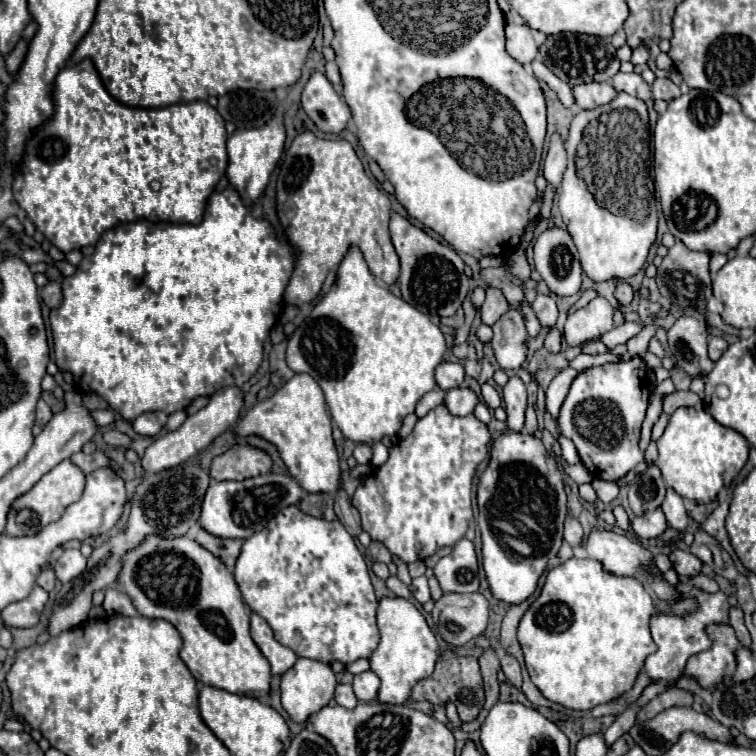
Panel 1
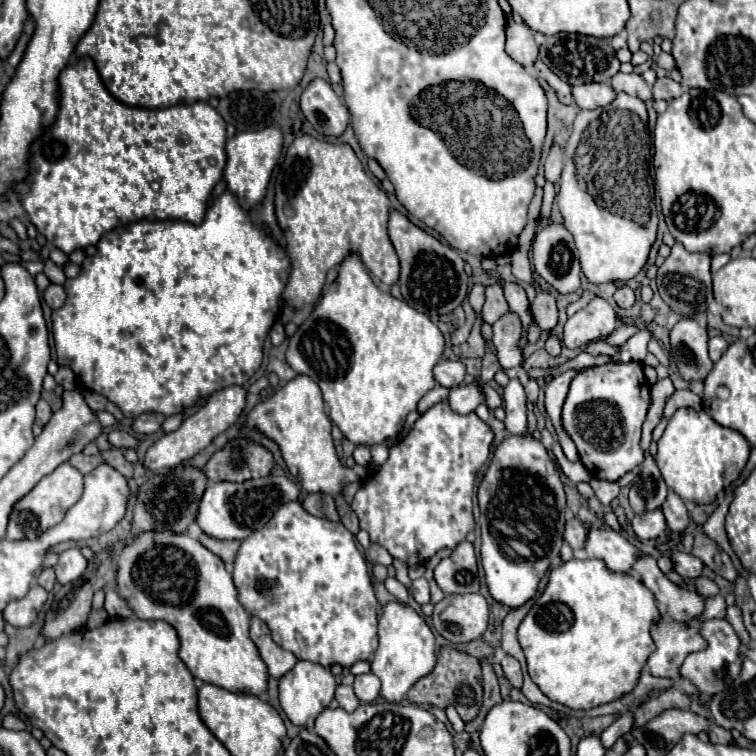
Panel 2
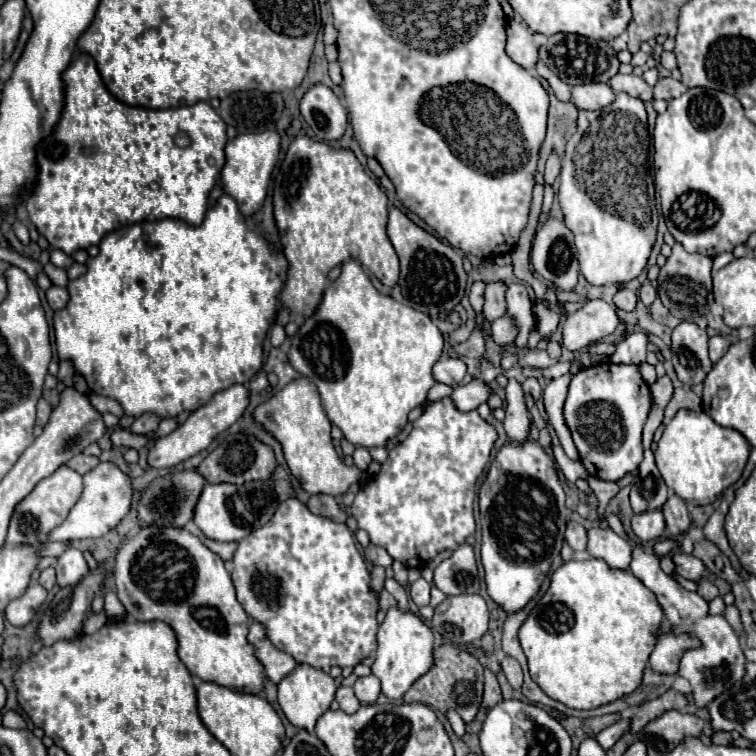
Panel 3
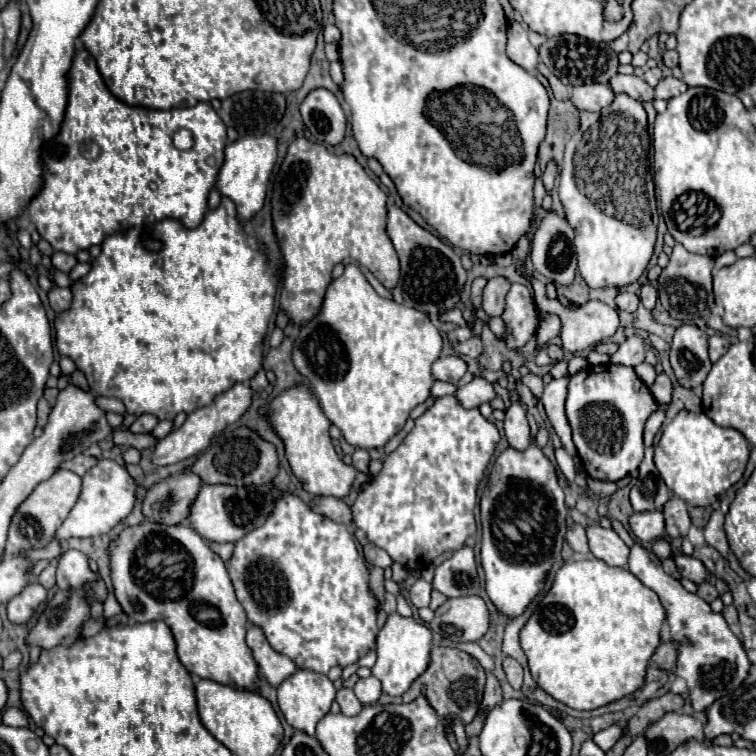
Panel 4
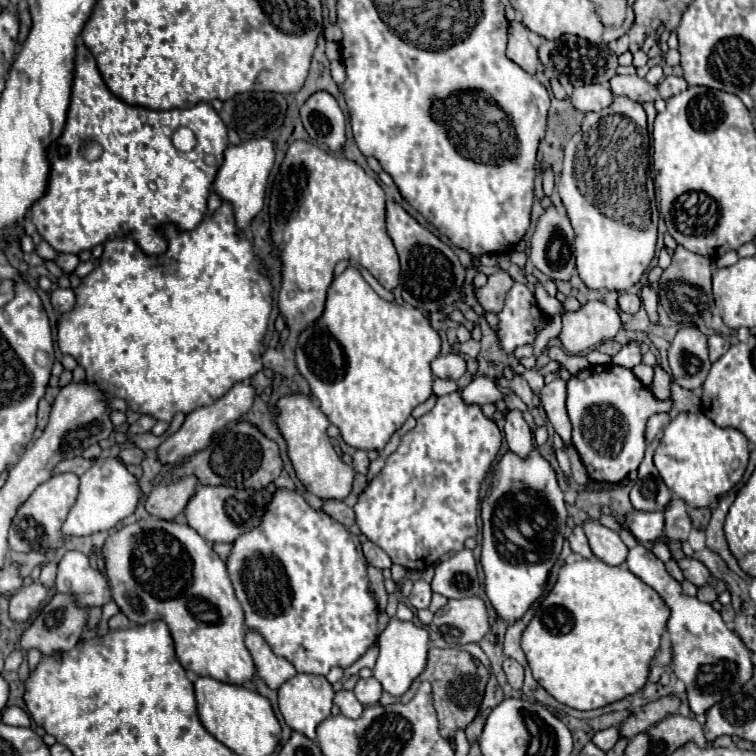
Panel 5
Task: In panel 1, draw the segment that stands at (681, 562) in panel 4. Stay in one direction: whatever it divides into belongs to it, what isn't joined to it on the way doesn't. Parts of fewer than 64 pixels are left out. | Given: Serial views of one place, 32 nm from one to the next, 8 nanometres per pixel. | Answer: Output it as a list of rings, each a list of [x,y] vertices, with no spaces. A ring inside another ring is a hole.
[[[674,548],[670,552],[670,562],[680,576],[696,576],[702,570],[702,562],[694,554],[680,548]]]

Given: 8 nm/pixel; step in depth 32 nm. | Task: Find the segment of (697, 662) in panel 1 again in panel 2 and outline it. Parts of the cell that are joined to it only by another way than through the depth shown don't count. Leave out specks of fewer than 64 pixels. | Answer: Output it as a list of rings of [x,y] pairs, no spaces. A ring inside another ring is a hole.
[[[706,620],[702,624],[702,636],[708,640],[708,648],[702,652],[688,654],[680,668],[682,678],[688,678],[700,690],[700,702],[704,702],[706,696],[722,692],[740,674],[740,640],[734,628],[726,624],[726,620]]]

